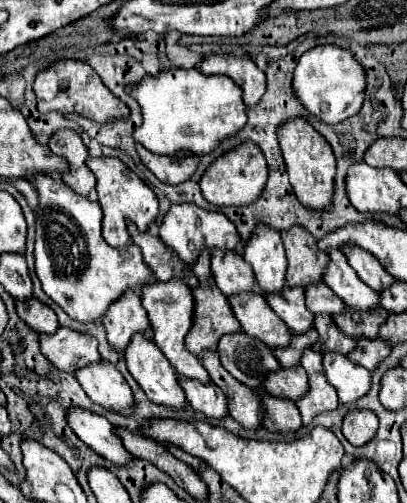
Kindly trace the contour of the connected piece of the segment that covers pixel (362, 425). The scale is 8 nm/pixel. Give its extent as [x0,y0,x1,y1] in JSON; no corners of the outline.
[343,409,377,447]

